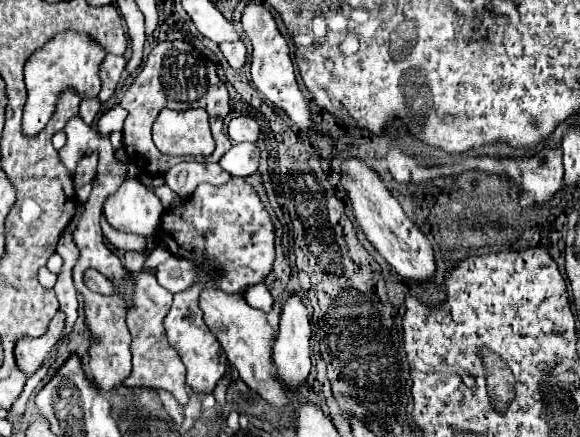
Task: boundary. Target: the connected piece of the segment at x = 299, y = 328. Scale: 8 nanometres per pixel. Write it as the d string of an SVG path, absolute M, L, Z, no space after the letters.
M295 292L283 304L281 322L279 322L279 336L277 336L275 348L273 348L273 360L275 360L277 372L279 372L279 376L283 376L283 380L287 380L287 384L291 384L291 388L299 388L301 382L309 376L309 368L311 368L309 340L311 340L309 310L305 308L303 296Z

